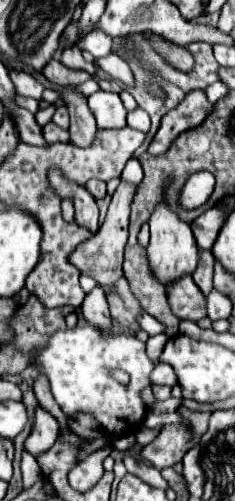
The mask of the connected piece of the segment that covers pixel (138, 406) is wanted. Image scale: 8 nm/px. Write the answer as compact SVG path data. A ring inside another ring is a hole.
M84 324L84 326L76 326L72 330L62 330L62 332L56 332L48 346L36 356L34 364L48 376L50 380L50 386L52 386L52 394L56 398L56 402L60 404L60 408L64 410L64 414L74 414L74 412L92 412L100 424L102 424L102 430L106 430L108 434L112 436L118 436L118 434L128 434L132 430L136 430L142 420L144 420L144 414L146 414L146 408L144 408L144 402L140 398L140 390L144 386L150 386L150 372L154 370L154 364L152 360L146 356L146 344L140 342L138 338L134 336L128 336L128 334L110 334L110 336L104 336L100 330L96 330L94 326L90 324ZM110 370L124 370L130 374L130 382L128 386L122 386L120 382L116 382L108 372Z

